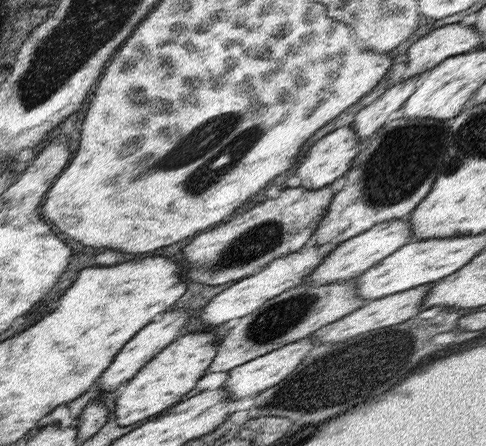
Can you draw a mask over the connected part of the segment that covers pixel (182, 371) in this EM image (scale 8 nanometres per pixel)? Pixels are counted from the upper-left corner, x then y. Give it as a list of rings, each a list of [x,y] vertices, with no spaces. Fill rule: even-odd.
[[[198,331],[187,333],[176,338],[168,347],[165,347],[158,355],[154,356],[136,375],[125,383],[124,391],[120,389],[116,399],[116,411],[118,425],[126,427],[140,421],[158,415],[182,402],[190,391],[196,388],[196,383],[202,379],[210,367],[217,352],[216,335]]]

